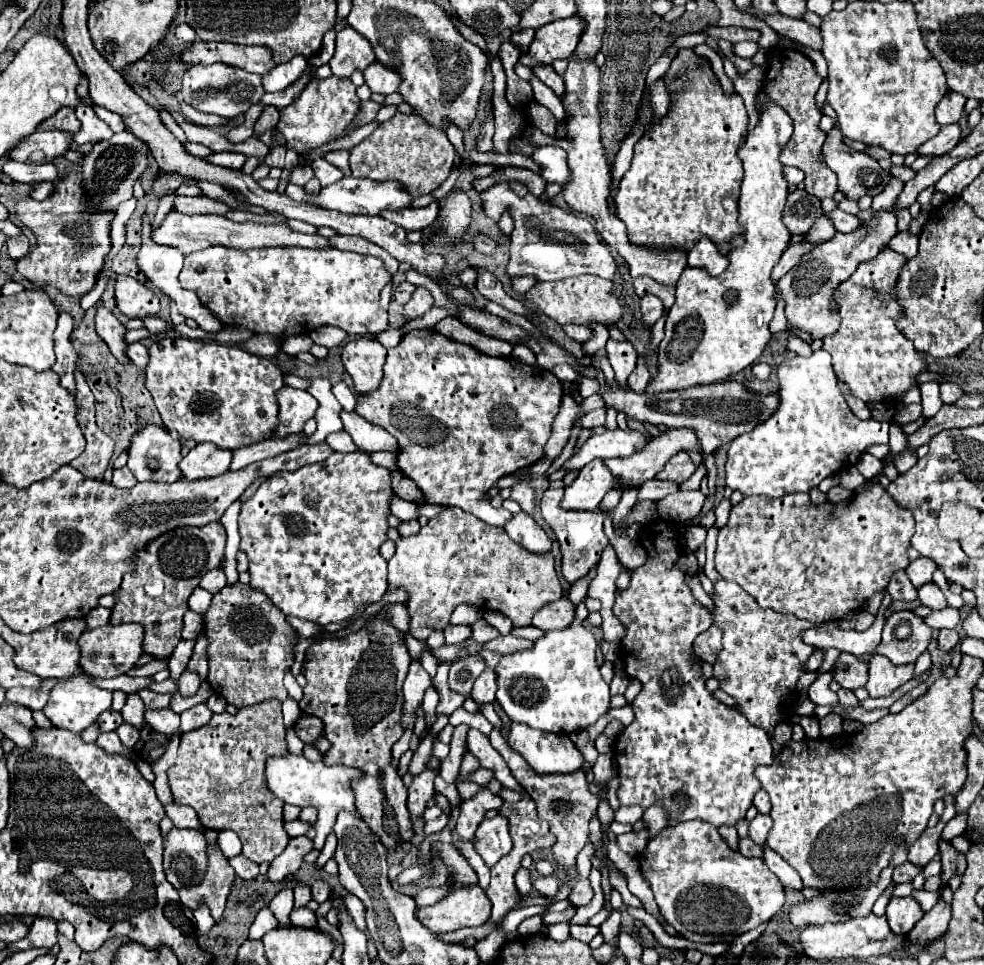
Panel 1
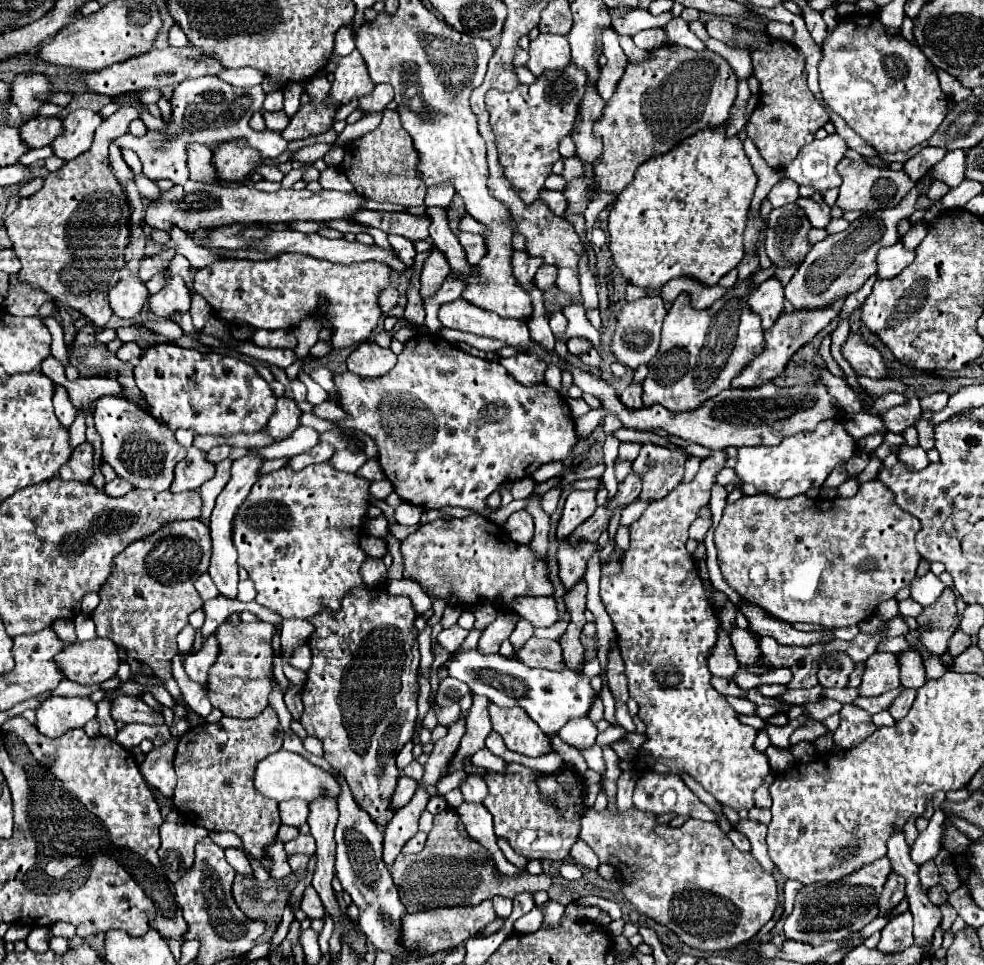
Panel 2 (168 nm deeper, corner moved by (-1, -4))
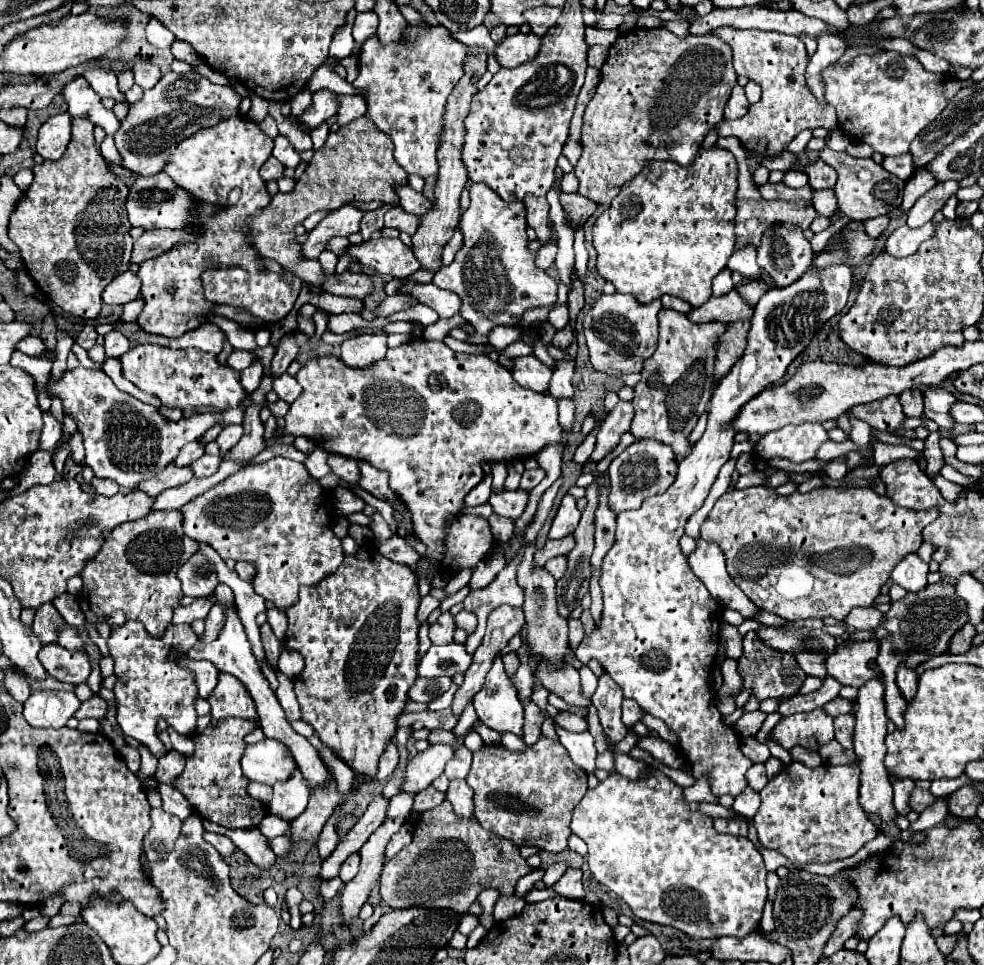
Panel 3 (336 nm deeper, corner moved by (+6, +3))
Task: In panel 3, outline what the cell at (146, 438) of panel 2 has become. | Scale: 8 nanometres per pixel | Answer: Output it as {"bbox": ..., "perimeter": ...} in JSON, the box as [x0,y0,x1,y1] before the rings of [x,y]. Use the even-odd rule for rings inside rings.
{"bbox":[48,366,244,492],"perimeter":[[[84,366],[66,370],[58,382],[48,382],[48,394],[60,396],[64,412],[74,416],[78,422],[78,430],[82,432],[86,446],[86,466],[90,466],[98,478],[118,482],[122,492],[132,492],[142,480],[154,478],[178,456],[184,444],[198,440],[212,426],[242,424],[244,416],[244,410],[236,408],[216,412],[214,416],[192,414],[190,418],[170,422],[162,418],[154,406],[120,392],[102,370],[88,370]]]}

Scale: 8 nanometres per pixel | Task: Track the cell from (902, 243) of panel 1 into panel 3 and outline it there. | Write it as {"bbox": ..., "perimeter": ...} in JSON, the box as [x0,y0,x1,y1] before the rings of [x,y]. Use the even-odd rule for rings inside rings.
{"bbox":[908,180,958,228],"perimeter":[[[948,180],[948,182],[938,182],[930,192],[926,192],[924,196],[920,196],[916,200],[916,204],[910,208],[908,212],[908,226],[910,228],[920,228],[922,224],[930,222],[934,212],[940,210],[946,202],[946,198],[950,198],[952,194],[956,194],[958,190],[958,182]]]}

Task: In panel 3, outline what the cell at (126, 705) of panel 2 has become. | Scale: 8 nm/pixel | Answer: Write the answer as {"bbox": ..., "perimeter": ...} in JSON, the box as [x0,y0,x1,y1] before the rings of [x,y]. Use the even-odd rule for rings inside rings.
{"bbox":[76,696,110,722],"perimeter":[[[92,696],[90,700],[82,702],[80,710],[76,712],[76,718],[78,718],[78,720],[82,720],[82,718],[94,718],[94,720],[100,722],[100,720],[106,718],[108,708],[110,708],[110,704],[108,704],[104,698],[100,698],[100,696]]]}

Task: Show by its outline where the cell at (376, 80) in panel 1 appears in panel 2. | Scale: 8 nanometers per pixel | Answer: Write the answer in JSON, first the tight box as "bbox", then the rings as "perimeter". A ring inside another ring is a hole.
{"bbox":[359,85,393,115],"perimeter":[[[375,85],[373,95],[367,95],[365,99],[361,99],[359,107],[367,115],[367,113],[383,111],[389,101],[393,101],[393,87],[389,87],[389,85]]]}

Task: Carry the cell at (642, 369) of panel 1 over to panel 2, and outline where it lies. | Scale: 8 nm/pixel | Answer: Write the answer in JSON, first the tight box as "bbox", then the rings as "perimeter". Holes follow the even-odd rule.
{"bbox":[621,383,641,409],"perimeter":[[[641,383],[639,385],[629,385],[623,393],[621,393],[621,403],[625,403],[627,409],[641,409]]]}

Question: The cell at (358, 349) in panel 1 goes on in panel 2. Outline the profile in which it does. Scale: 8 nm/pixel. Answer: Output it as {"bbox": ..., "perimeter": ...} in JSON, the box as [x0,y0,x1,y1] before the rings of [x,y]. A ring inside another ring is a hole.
{"bbox":[347,343,397,379],"perimeter":[[[375,343],[357,345],[357,349],[347,359],[347,367],[351,373],[369,379],[389,373],[395,363],[397,363],[397,355],[391,349],[383,349]]]}

